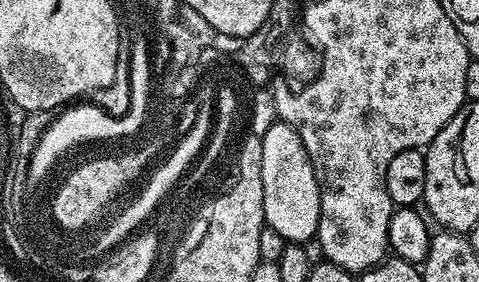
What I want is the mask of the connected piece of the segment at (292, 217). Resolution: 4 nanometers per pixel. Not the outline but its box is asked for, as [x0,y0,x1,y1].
[261,119,320,243]

